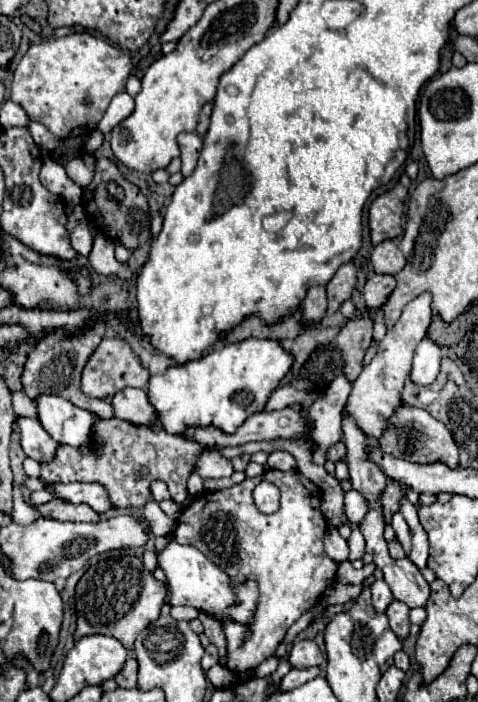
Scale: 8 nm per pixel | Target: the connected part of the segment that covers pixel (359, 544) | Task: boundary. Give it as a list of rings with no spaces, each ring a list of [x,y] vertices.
[[[352,527],[352,535],[348,539],[348,545],[350,545],[350,561],[354,559],[360,559],[364,555],[364,535],[360,531],[360,527]]]

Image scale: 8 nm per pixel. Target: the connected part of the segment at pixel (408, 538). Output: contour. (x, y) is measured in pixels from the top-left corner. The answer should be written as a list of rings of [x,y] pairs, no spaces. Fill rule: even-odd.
[[[396,513],[392,517],[392,527],[396,531],[396,539],[402,543],[404,551],[408,553],[410,547],[412,547],[412,531],[410,531],[410,527],[408,527],[408,523],[406,523],[406,519],[404,519],[402,513]]]

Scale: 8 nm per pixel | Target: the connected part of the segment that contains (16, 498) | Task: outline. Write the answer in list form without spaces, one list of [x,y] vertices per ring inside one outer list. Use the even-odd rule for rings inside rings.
[[[13,483],[13,509],[12,518],[15,523],[29,525],[39,517],[35,508],[29,506],[23,499],[20,486]]]

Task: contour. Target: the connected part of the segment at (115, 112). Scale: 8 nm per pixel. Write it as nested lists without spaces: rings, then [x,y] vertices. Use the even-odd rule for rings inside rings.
[[[120,93],[112,99],[104,119],[98,123],[98,129],[108,135],[120,121],[124,121],[128,115],[132,115],[134,111],[134,99],[128,95],[128,93]]]

